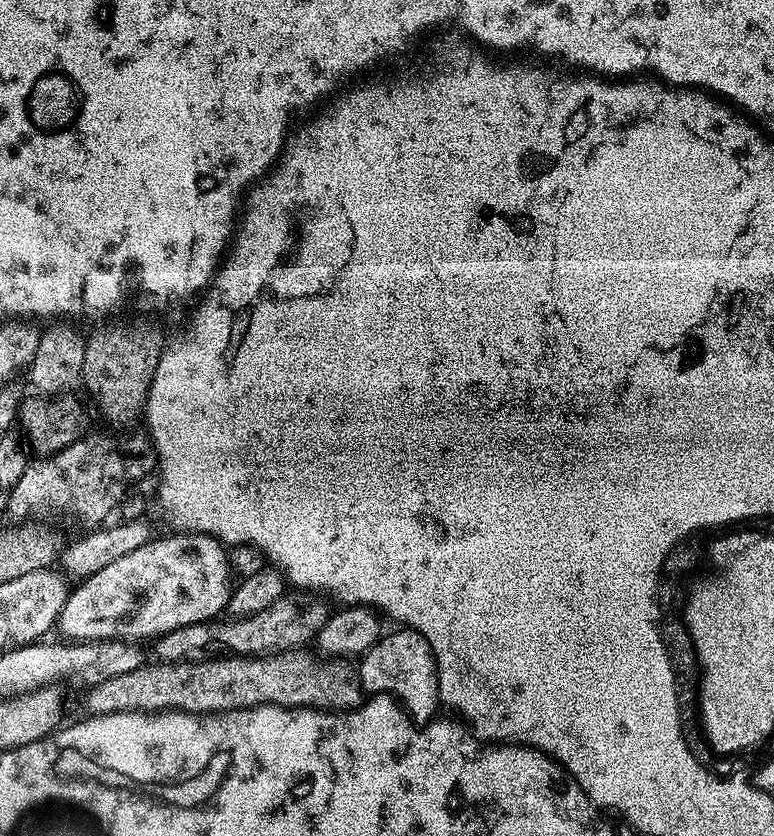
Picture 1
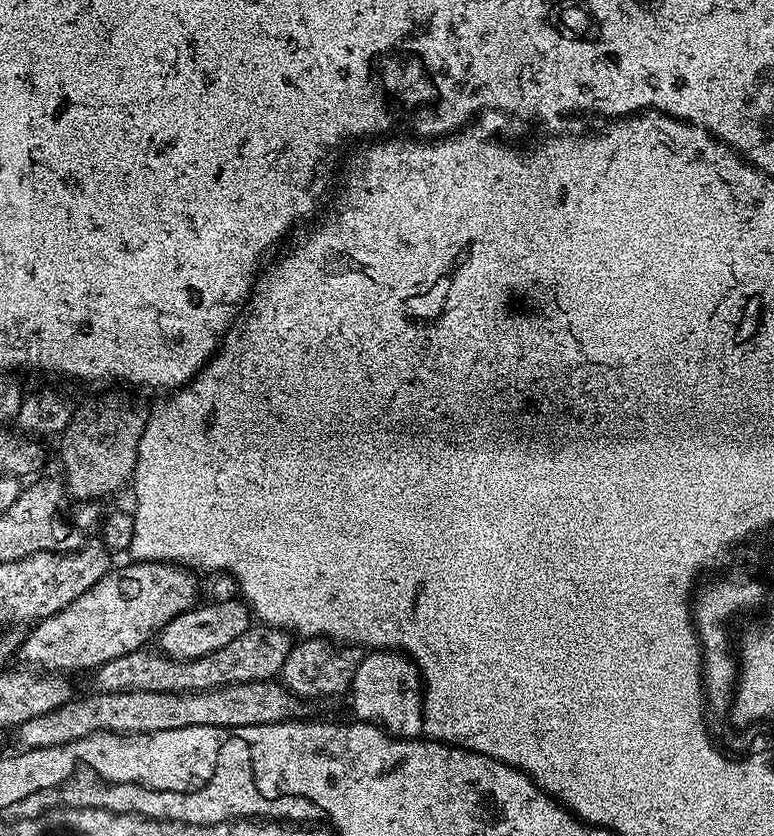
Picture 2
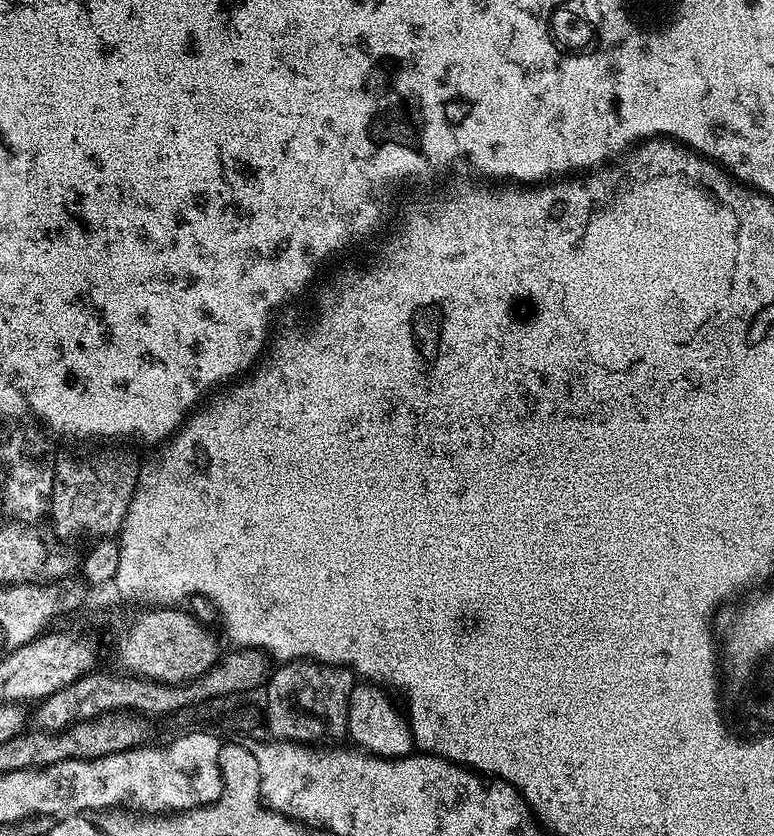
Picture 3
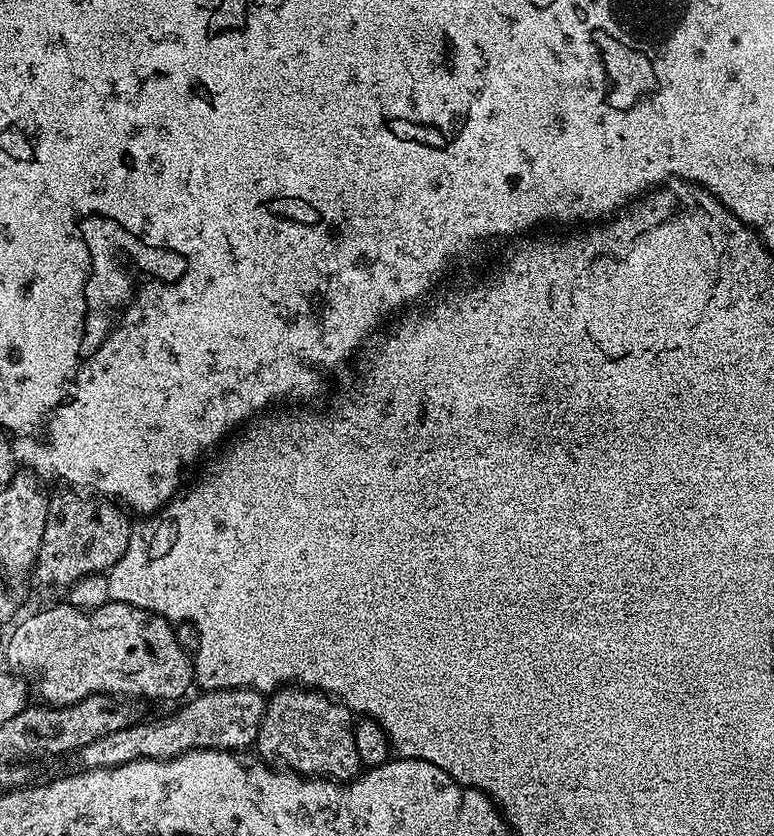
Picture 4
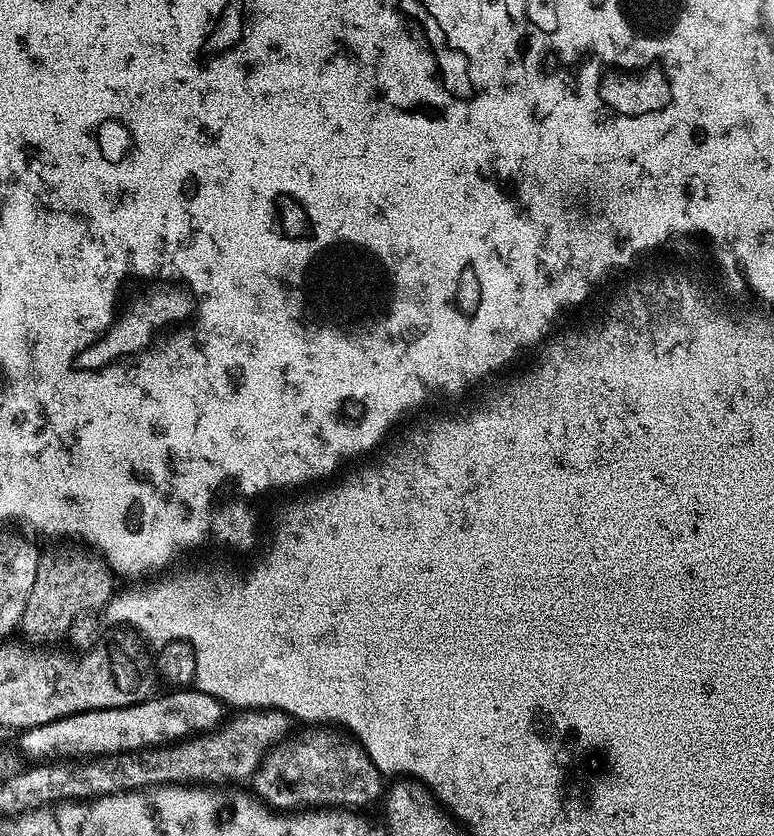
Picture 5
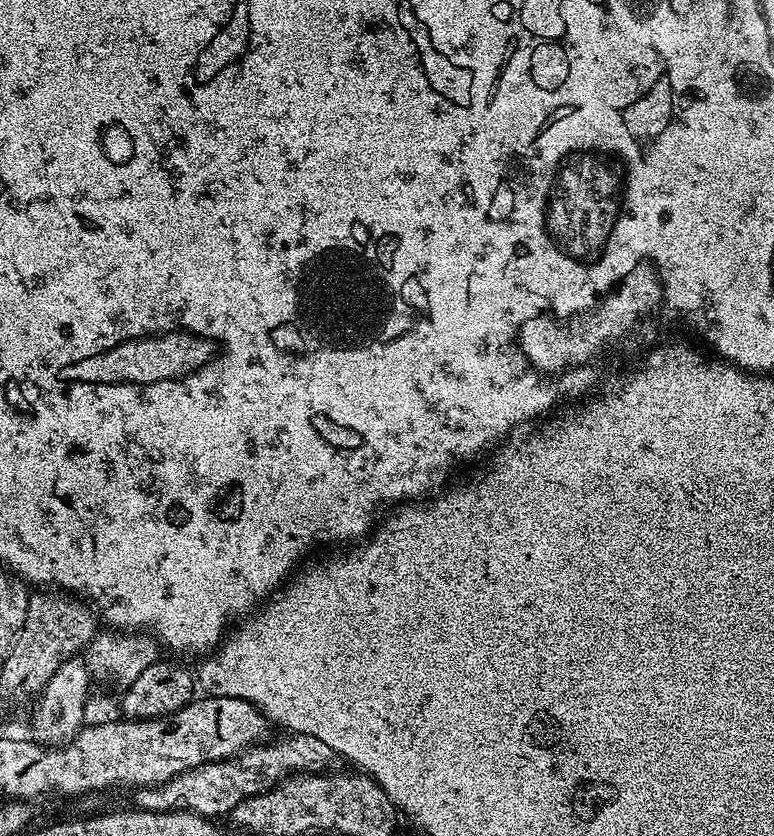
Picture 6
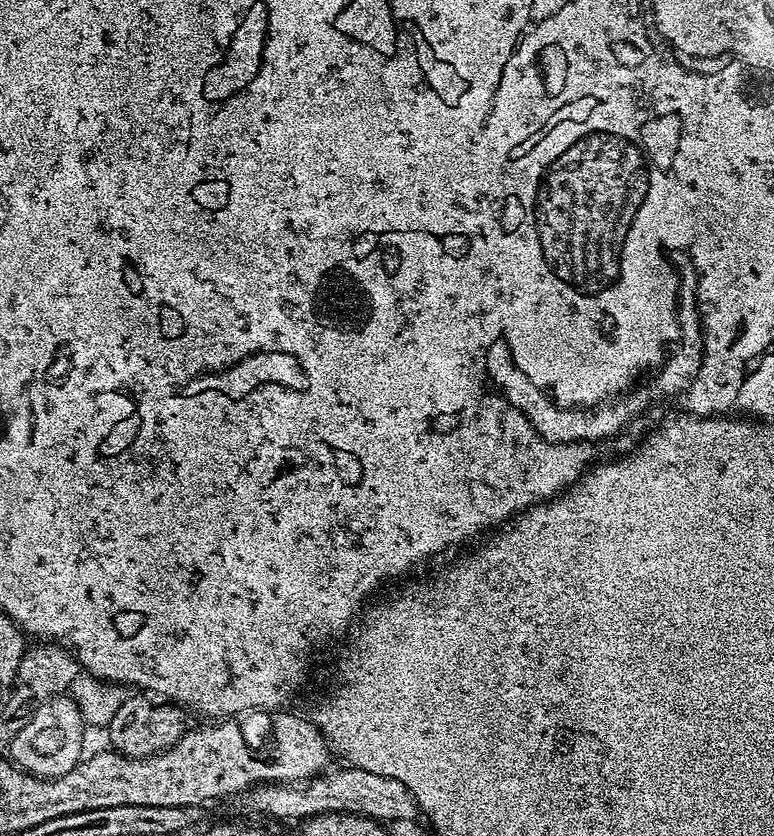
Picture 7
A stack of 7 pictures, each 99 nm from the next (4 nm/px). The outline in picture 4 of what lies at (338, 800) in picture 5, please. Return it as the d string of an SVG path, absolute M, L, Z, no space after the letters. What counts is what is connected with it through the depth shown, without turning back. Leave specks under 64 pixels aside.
M300 686L277 688L267 697L264 717L256 735L254 748L255 751L260 751L259 759L261 761L275 762L277 765L305 778L323 778L347 782L355 780L362 771L358 749L355 745L353 713L331 695L315 690L305 690Z

